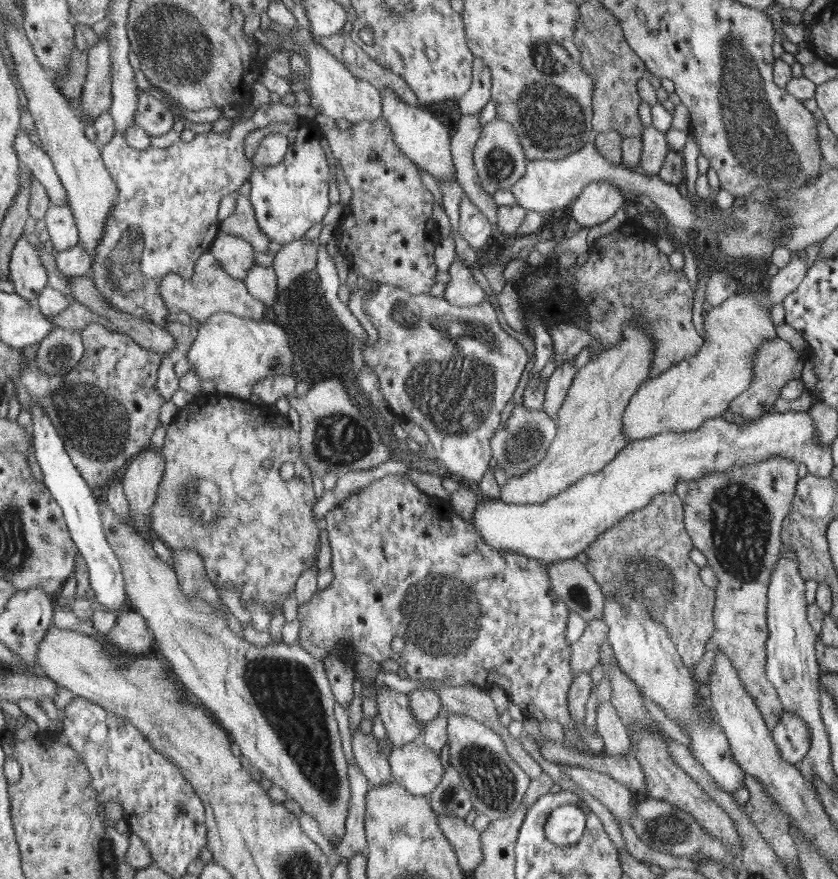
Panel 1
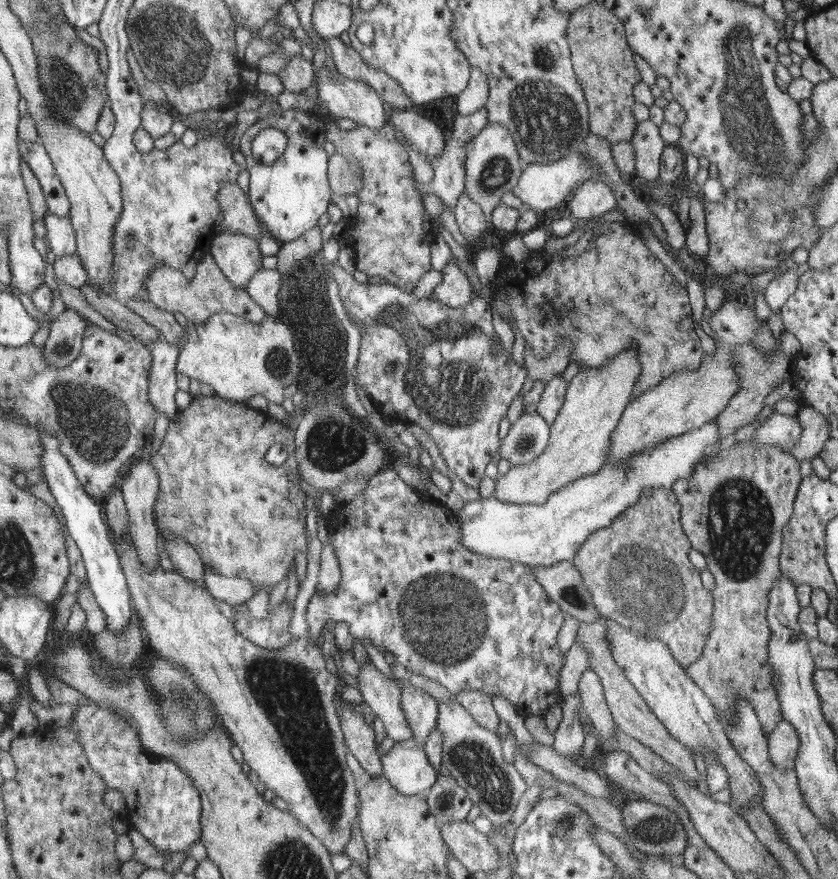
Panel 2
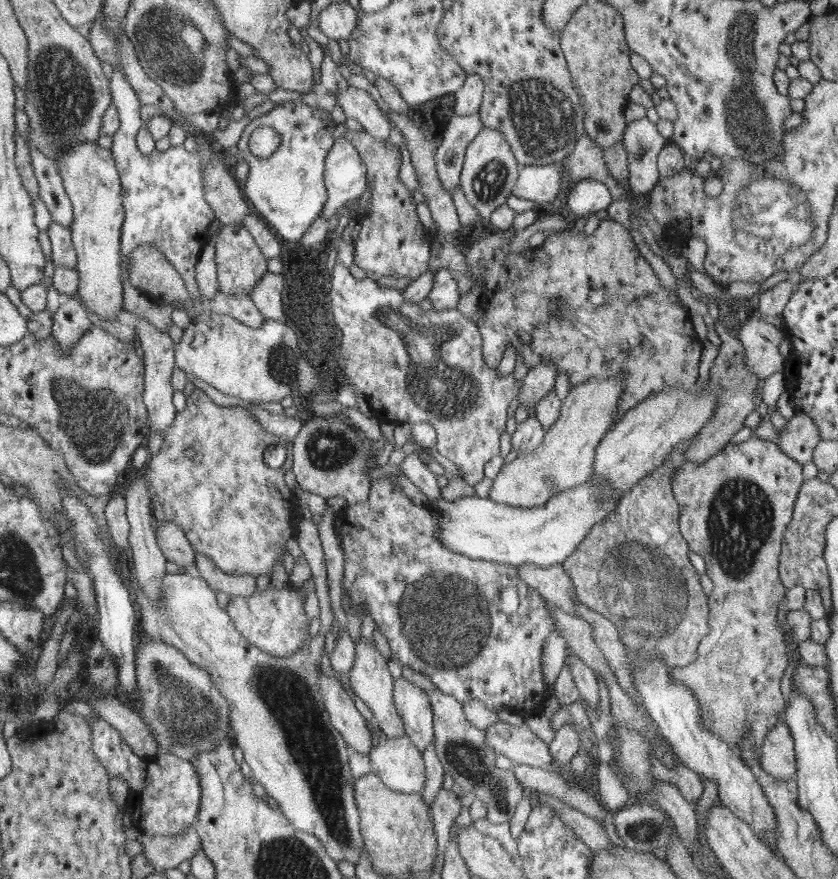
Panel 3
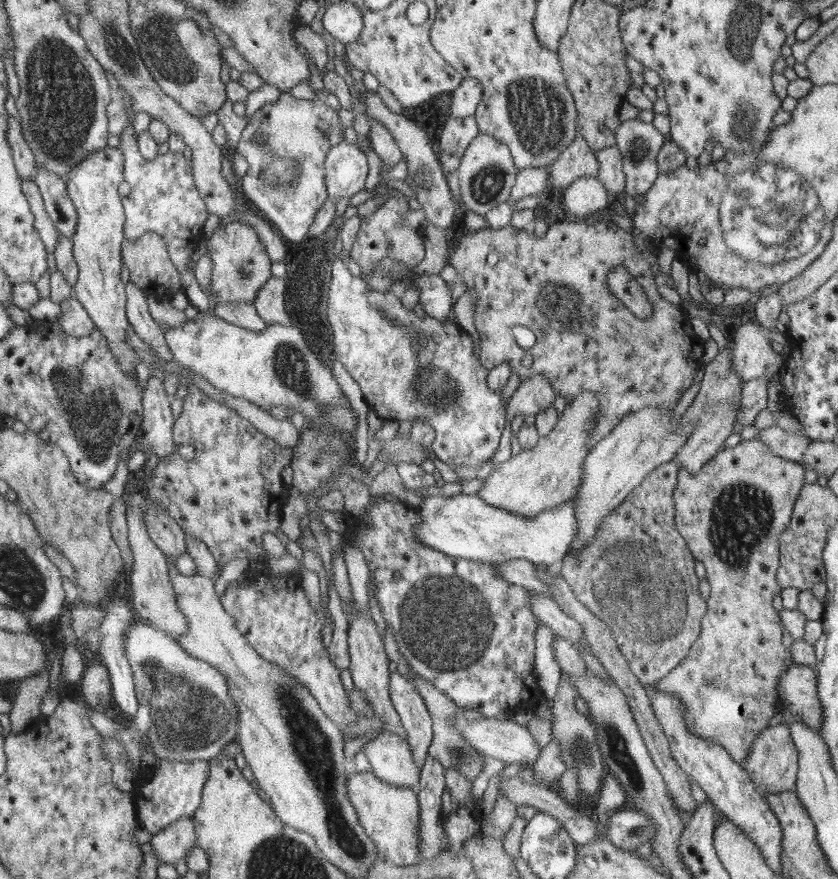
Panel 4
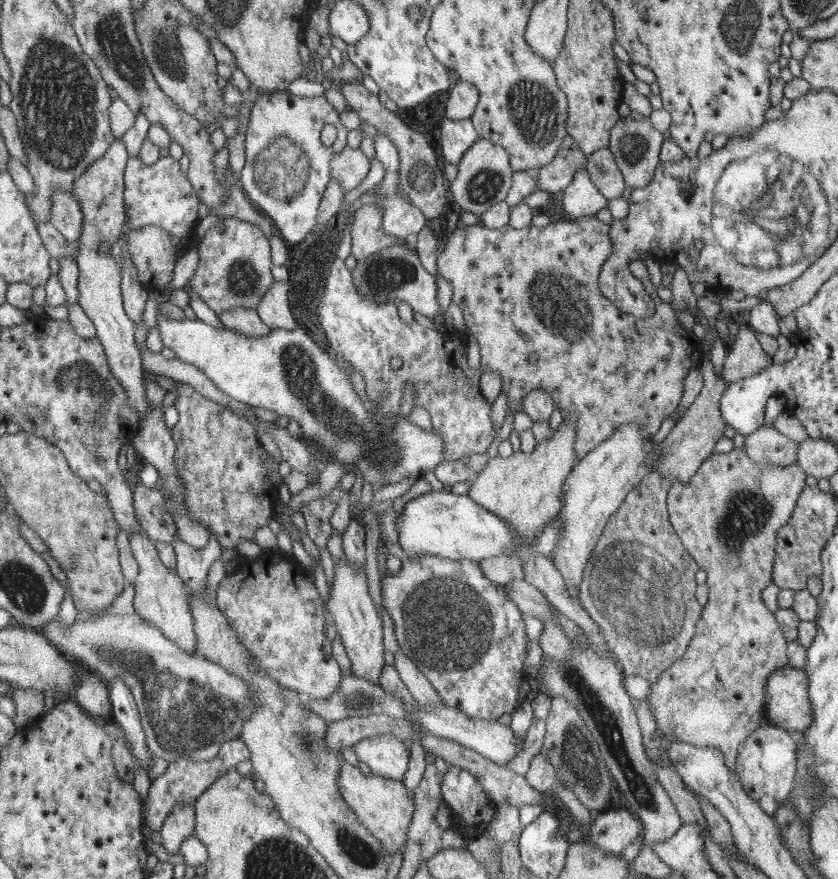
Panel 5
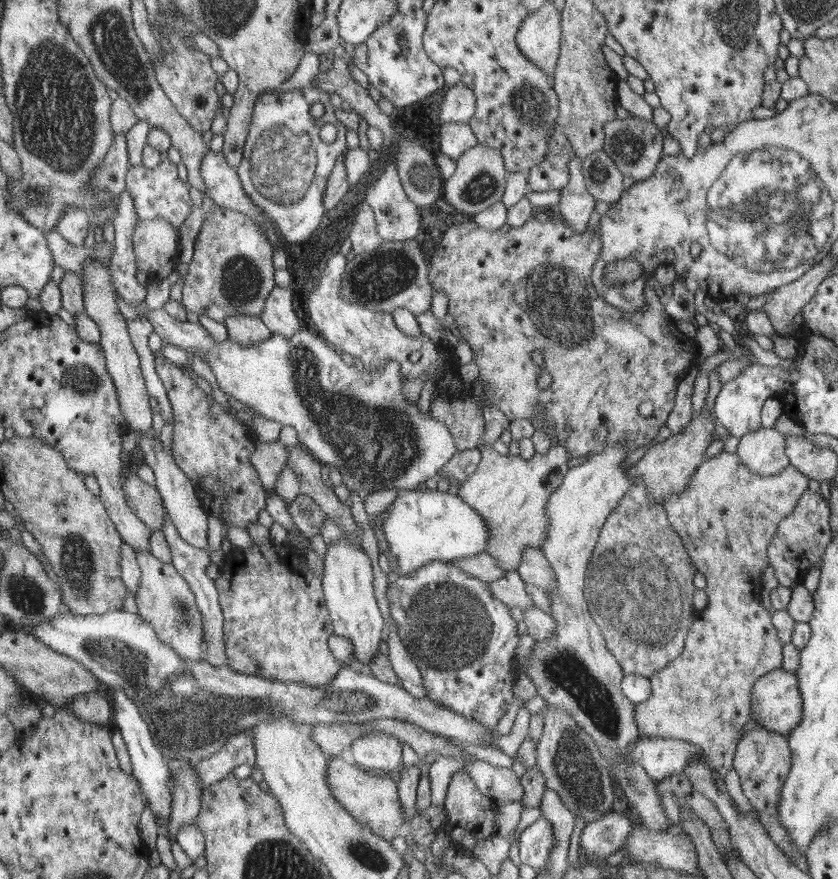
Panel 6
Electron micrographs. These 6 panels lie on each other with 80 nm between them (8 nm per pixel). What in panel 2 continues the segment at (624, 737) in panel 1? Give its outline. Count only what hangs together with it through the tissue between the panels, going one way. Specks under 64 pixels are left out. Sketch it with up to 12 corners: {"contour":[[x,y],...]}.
{"contour":[[594,670],[579,680],[582,709],[602,738],[616,736],[617,724]]}

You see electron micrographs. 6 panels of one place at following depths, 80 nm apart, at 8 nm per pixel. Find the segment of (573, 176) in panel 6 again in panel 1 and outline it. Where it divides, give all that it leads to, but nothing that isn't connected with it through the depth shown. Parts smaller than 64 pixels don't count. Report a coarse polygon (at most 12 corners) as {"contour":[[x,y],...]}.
{"contour":[[609,181],[587,184],[570,204],[582,226],[612,218],[627,194]]}

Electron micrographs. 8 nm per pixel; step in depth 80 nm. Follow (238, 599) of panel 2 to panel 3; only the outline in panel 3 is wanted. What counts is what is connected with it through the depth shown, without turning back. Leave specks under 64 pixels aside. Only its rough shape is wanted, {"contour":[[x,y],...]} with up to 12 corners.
{"contour":[[196,552],[195,568],[211,588],[228,596],[250,596],[251,574],[228,575],[210,556]]}

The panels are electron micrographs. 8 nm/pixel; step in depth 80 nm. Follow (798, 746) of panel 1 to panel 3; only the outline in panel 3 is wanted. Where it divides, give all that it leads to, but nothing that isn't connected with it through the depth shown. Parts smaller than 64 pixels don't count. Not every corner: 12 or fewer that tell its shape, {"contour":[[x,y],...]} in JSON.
{"contour":[[779,722],[758,749],[760,768],[776,780],[797,777],[795,742]]}

